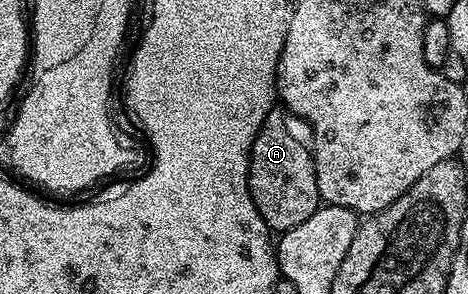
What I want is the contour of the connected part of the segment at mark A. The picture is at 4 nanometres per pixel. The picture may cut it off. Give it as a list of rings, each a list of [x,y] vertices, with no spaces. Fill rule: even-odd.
[[[271,108],[257,139],[253,139],[247,172],[251,198],[261,219],[265,219],[268,229],[279,235],[288,233],[293,227],[301,227],[309,215],[321,208],[312,146],[306,136],[298,137],[291,130],[290,123],[286,121],[288,117],[286,108]]]

